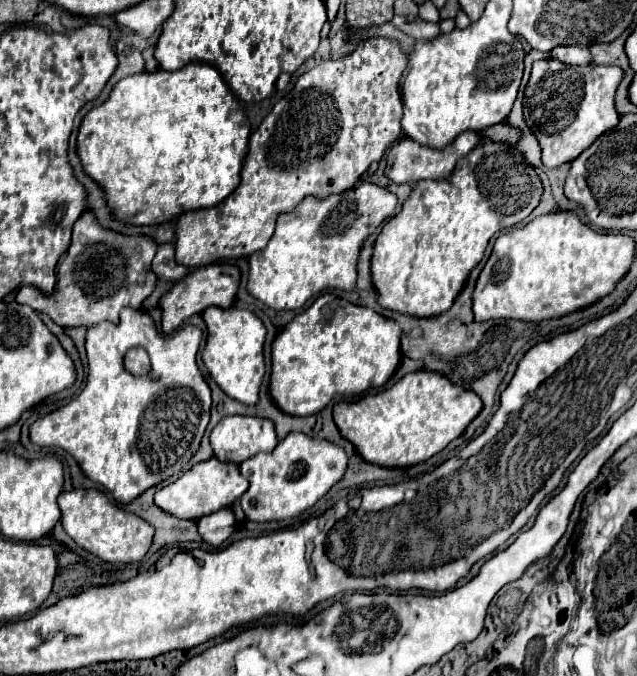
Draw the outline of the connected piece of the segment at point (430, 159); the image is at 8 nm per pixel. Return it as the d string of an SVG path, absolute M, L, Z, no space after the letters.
M465 131L461 133L453 143L449 143L445 149L429 149L425 145L419 145L417 141L403 137L401 141L393 143L393 147L387 153L387 167L385 167L385 175L393 181L393 183L417 183L421 179L443 179L447 175L451 175L453 167L457 165L457 161L461 157L465 157L475 145L479 145L483 139L475 133L475 131Z

